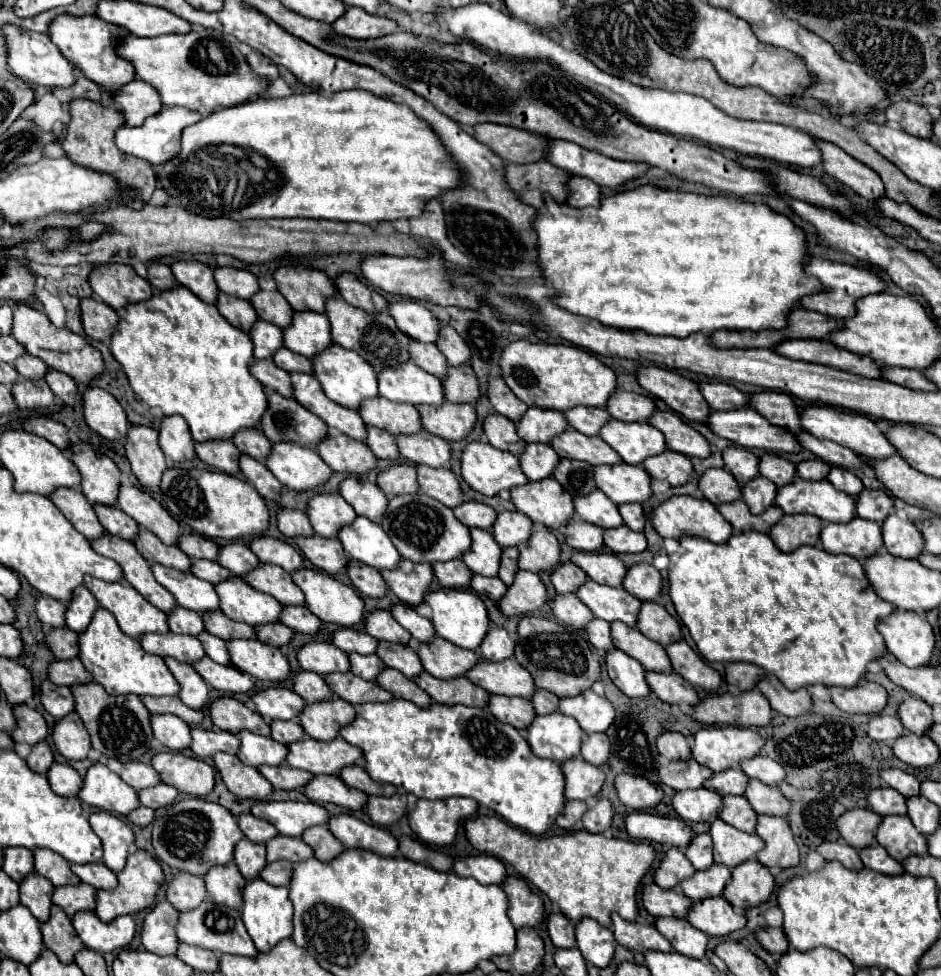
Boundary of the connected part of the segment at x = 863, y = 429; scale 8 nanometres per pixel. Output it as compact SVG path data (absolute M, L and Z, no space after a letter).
M812 404L800 412L800 424L806 432L814 434L816 438L826 438L826 440L838 442L840 446L848 446L856 454L862 454L862 456L868 456L874 460L888 458L888 456L896 454L894 446L884 438L884 434L878 430L878 426L870 418L866 418L864 414L852 414L850 410Z

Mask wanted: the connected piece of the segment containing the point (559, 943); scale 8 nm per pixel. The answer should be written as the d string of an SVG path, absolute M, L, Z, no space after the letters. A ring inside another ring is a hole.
M550 912L546 916L546 928L550 934L550 940L556 948L574 948L574 924L562 914L562 912Z

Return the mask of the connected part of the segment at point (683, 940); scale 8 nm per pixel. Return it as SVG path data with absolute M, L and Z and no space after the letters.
M654 918L654 926L664 934L672 948L684 956L702 960L708 946L708 936L688 924L684 918Z

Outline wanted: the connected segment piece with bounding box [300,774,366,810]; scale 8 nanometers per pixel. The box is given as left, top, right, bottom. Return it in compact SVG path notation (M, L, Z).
M314 776L306 786L300 788L304 796L312 802L332 802L348 810L360 810L366 806L366 794L348 788L338 776Z

